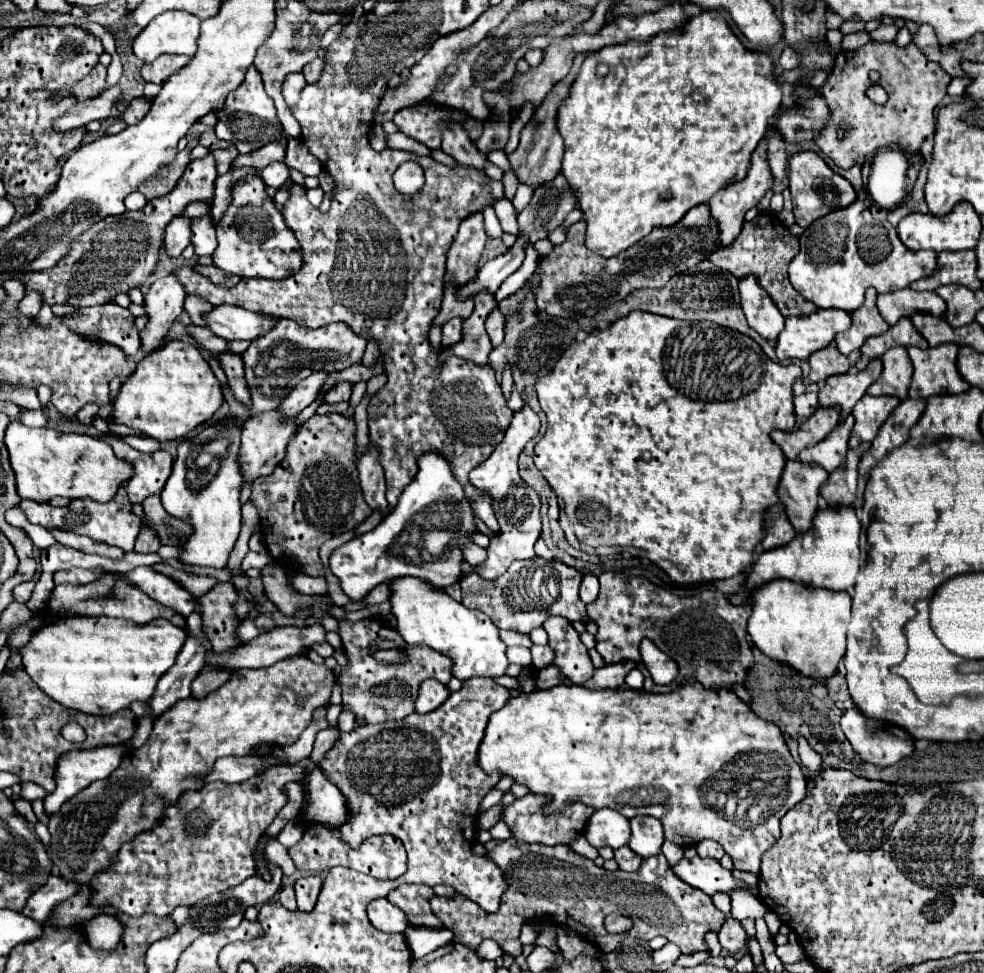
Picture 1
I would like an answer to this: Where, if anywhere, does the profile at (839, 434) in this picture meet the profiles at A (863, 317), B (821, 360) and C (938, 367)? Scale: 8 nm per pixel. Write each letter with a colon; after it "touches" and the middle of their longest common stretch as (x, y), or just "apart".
A: apart
B: apart
C: apart

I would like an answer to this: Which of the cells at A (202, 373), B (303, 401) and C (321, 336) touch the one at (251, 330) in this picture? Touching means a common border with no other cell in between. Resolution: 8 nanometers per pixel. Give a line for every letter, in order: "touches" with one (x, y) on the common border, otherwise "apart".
A: apart
B: apart
C: touches (267, 333)

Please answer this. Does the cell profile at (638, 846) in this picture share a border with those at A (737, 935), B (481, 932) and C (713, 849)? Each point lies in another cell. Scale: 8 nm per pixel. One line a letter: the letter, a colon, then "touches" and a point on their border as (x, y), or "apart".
A: apart
B: touches (651, 856)
C: apart

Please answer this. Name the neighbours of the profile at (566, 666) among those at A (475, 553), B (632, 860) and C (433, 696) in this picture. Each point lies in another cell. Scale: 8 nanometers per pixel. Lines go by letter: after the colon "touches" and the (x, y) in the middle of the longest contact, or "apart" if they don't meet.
A: apart
B: apart
C: apart

